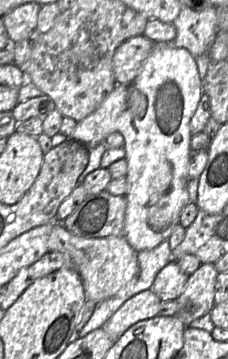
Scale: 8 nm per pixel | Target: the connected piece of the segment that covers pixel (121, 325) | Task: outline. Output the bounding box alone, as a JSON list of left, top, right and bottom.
[101,289,160,340]

